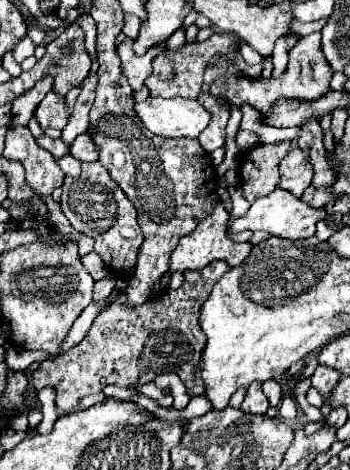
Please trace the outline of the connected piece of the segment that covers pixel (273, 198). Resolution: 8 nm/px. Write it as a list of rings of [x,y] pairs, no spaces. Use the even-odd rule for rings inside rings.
[[[275,189],[273,193],[259,197],[249,211],[243,217],[237,217],[231,225],[229,225],[229,233],[241,233],[241,231],[267,231],[269,235],[281,237],[281,239],[305,239],[315,235],[315,225],[317,221],[325,219],[327,211],[325,209],[313,209],[309,205],[305,205],[301,199],[297,199],[295,195],[289,195],[287,191]]]

